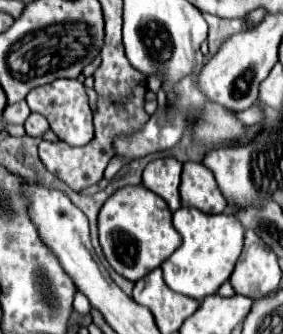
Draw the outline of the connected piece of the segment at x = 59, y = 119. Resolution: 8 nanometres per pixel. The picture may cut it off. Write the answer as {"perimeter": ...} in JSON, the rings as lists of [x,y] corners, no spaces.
{"perimeter":[[[57,79],[49,85],[41,85],[33,91],[29,91],[27,105],[31,111],[41,113],[49,121],[53,133],[59,139],[67,141],[69,145],[85,145],[93,139],[93,121],[91,121],[93,113],[89,107],[85,87],[79,79]]]}

